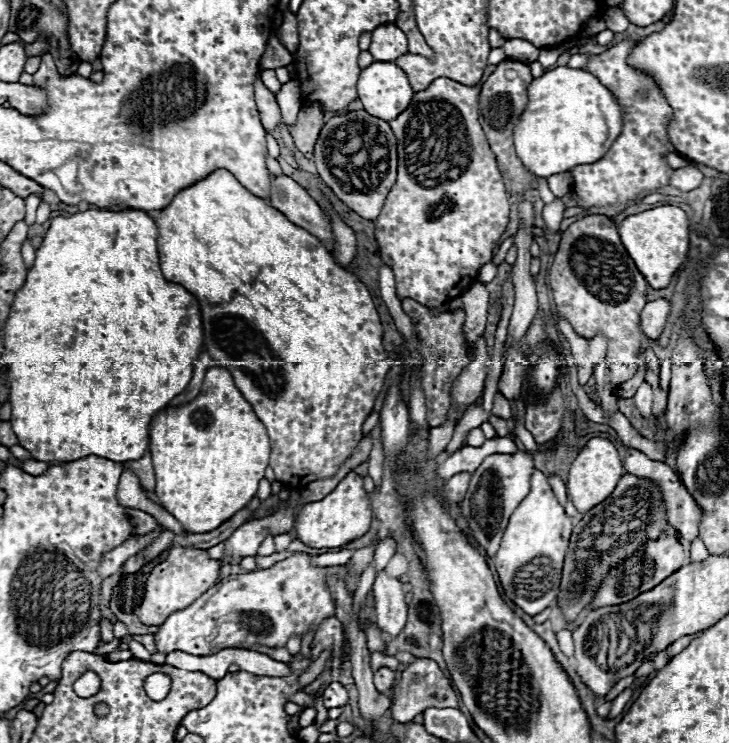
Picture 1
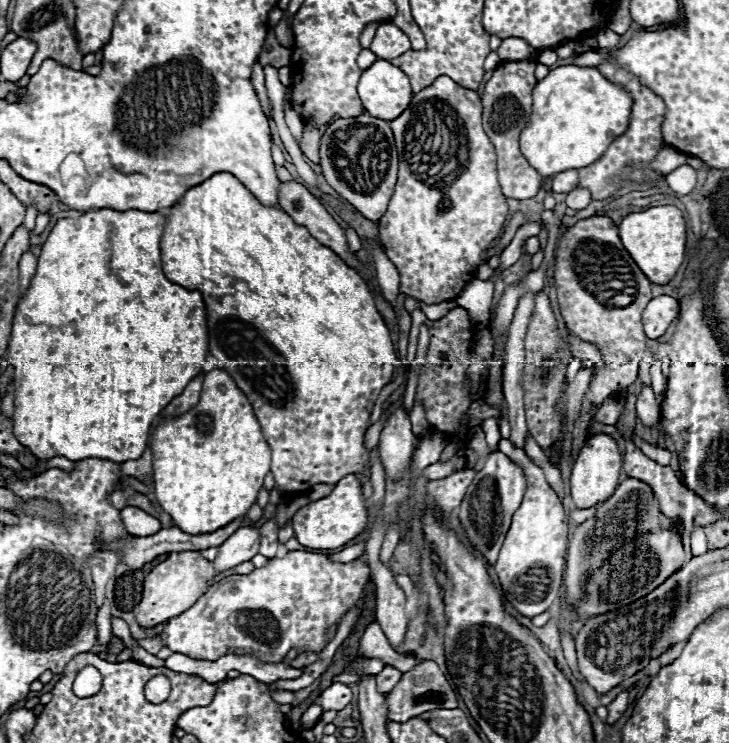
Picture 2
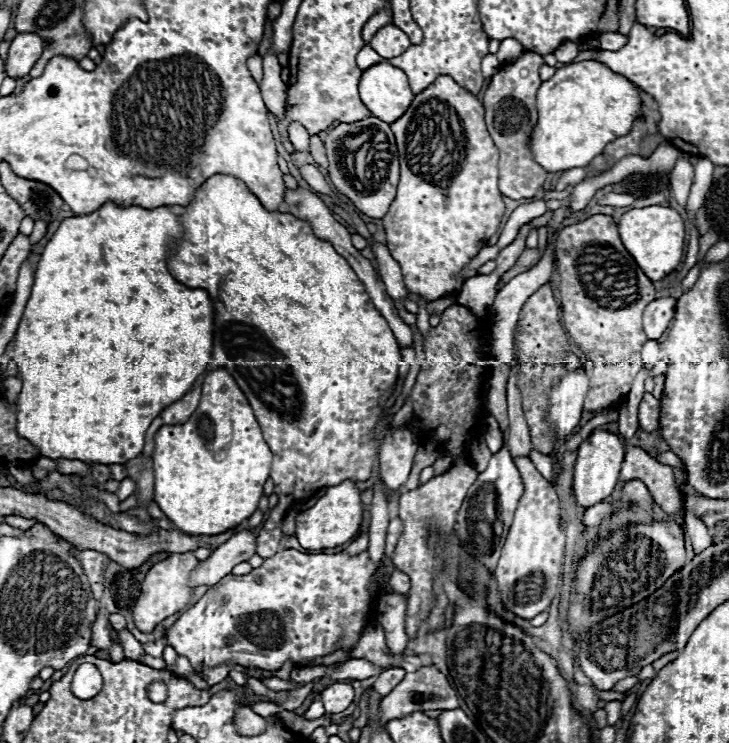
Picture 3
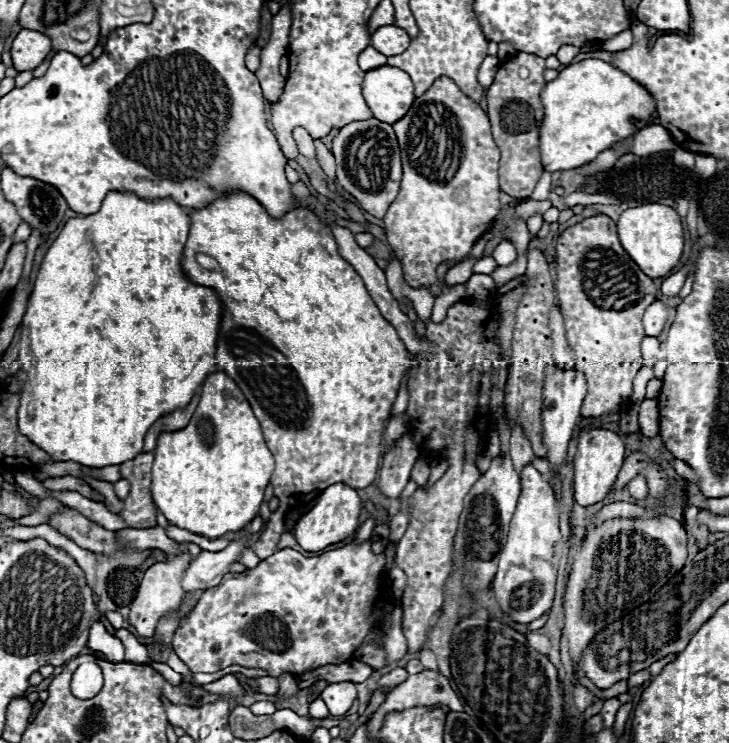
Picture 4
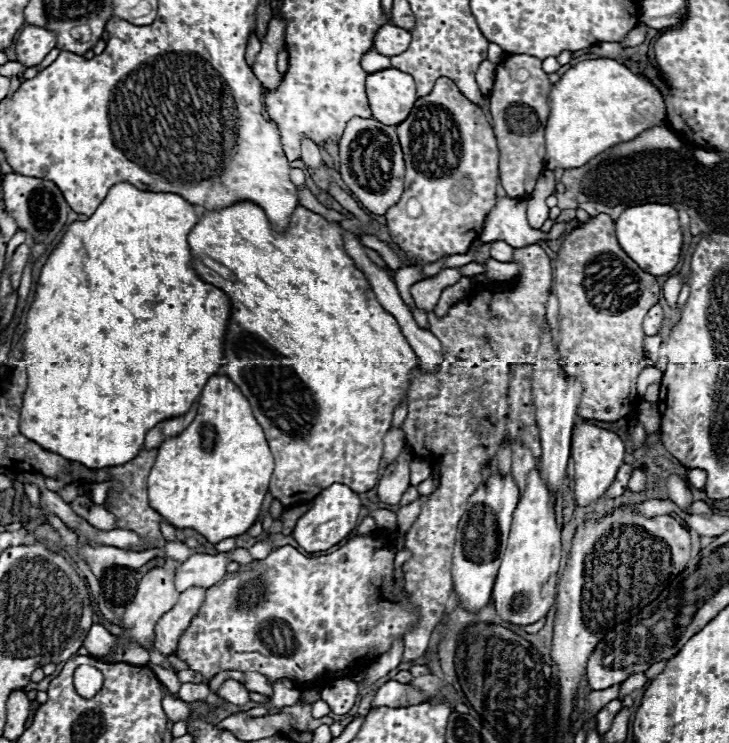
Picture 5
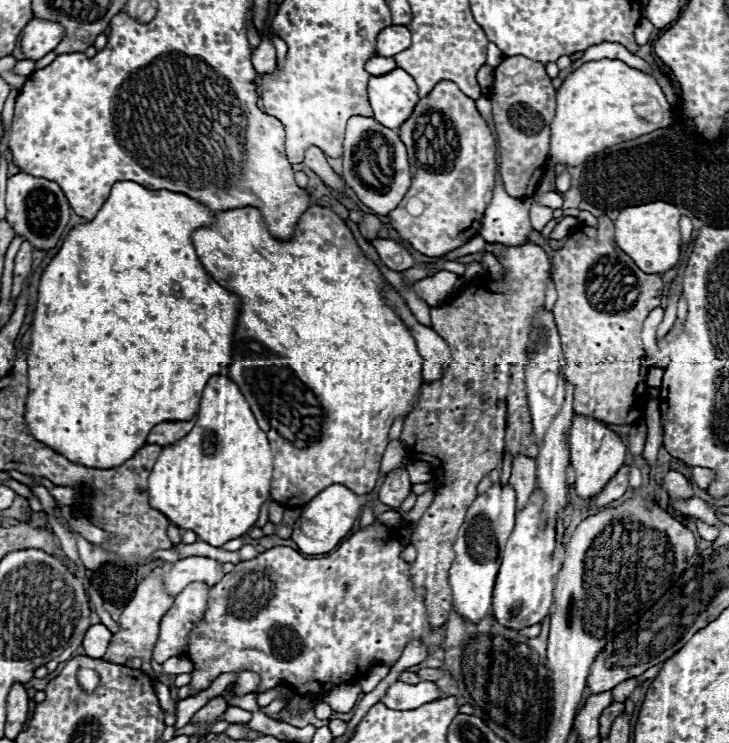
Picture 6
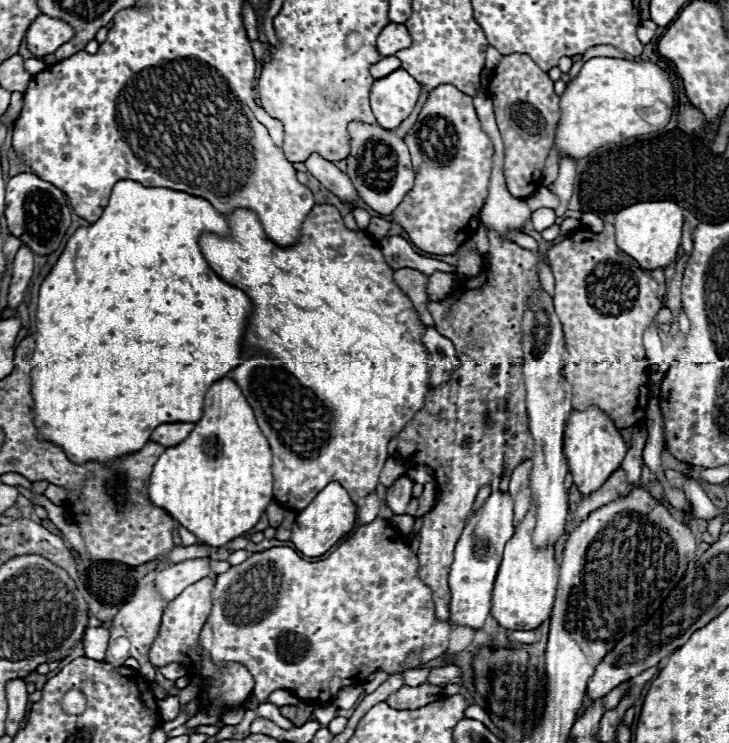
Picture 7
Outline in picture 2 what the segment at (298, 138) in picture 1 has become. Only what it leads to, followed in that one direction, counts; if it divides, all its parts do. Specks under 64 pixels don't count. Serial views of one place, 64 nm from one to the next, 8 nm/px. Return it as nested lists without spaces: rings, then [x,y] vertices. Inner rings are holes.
[[[304,124],[304,134],[302,134],[302,142],[300,142],[300,150],[312,160],[312,162],[320,162],[320,130],[312,128],[308,124]]]

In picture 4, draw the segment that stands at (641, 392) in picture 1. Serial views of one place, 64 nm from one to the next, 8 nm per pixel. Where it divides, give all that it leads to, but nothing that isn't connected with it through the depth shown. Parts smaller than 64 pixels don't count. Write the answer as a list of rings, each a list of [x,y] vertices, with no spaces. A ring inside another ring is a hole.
[[[644,400],[640,404],[640,430],[644,436],[656,436],[660,428],[660,414],[656,400]]]

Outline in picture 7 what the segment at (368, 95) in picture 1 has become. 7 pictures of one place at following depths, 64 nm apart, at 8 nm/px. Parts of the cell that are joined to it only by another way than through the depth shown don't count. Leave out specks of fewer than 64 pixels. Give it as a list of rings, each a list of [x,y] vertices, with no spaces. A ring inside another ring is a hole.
[[[402,68],[374,80],[370,90],[370,104],[378,124],[386,130],[396,128],[414,110],[418,94],[420,84]]]

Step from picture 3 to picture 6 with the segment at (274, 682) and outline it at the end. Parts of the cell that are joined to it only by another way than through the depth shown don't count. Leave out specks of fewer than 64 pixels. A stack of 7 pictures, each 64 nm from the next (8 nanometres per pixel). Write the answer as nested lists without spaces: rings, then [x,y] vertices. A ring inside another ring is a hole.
[[[238,670],[236,672],[236,680],[232,682],[232,690],[234,690],[236,696],[244,696],[248,692],[256,692],[258,690],[258,682],[260,682],[260,678],[254,672]]]

